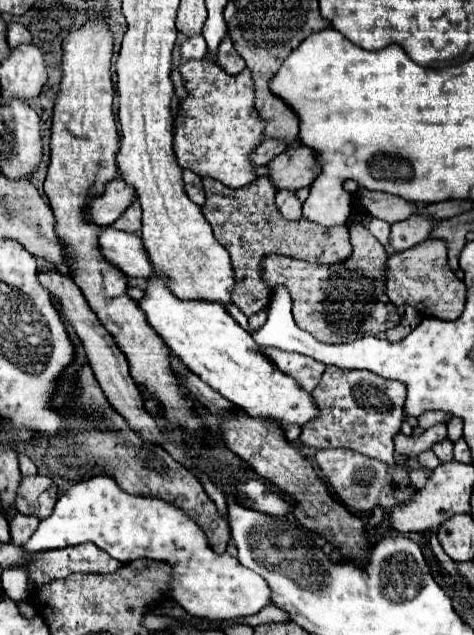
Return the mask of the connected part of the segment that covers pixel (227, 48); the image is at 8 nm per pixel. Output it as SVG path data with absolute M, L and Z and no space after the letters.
M229 35L221 41L219 51L217 51L217 65L223 67L229 75L239 75L245 69L245 61L243 57L235 51L233 41L229 39Z

